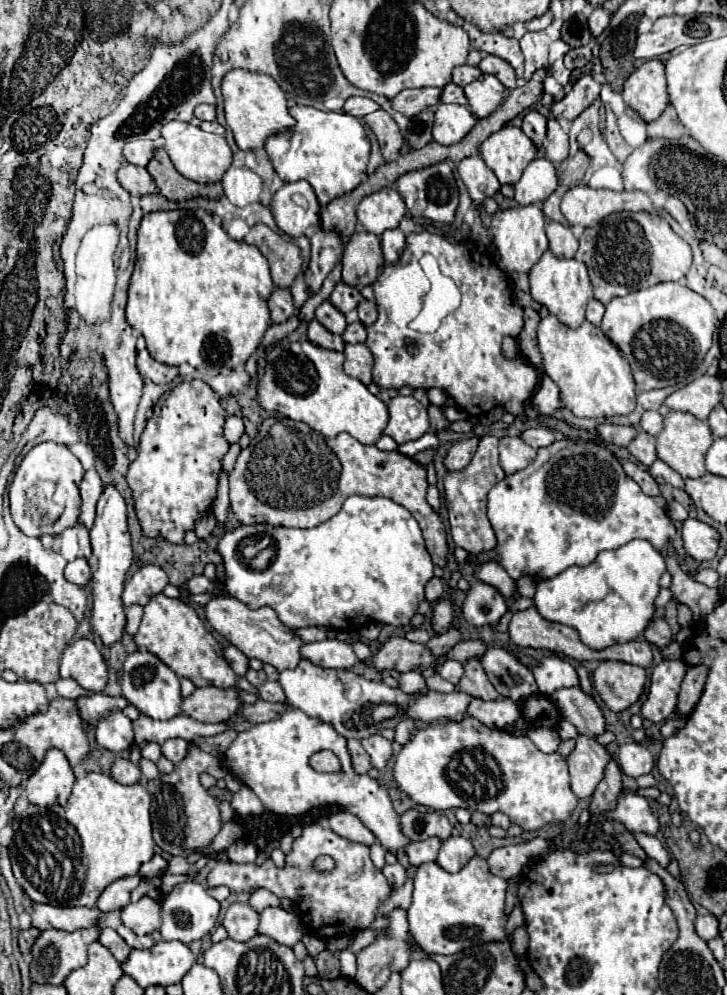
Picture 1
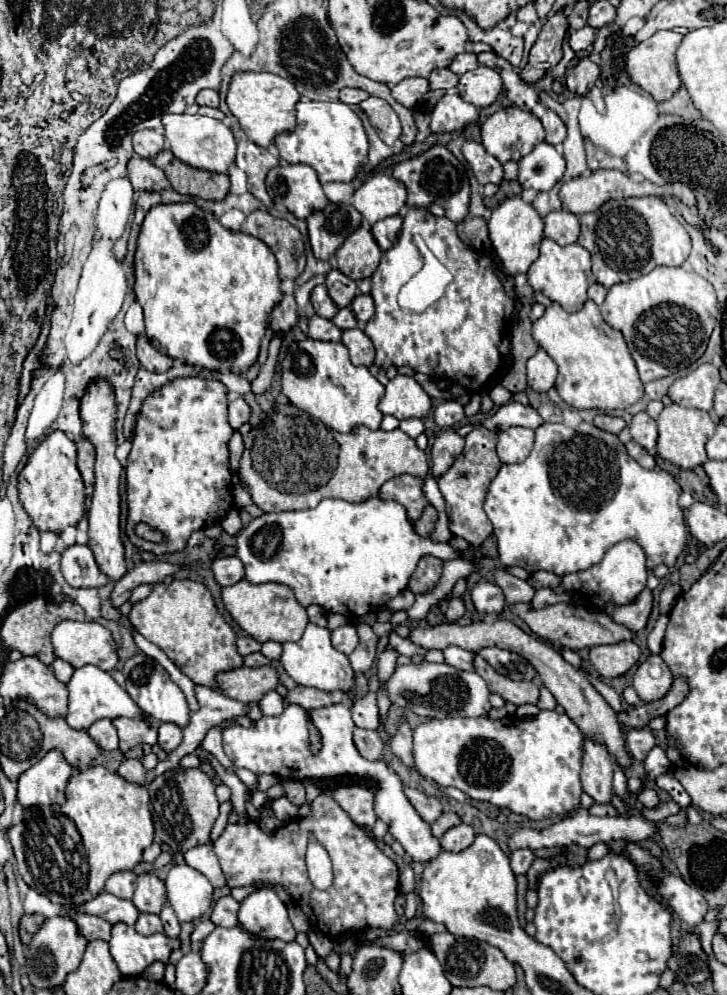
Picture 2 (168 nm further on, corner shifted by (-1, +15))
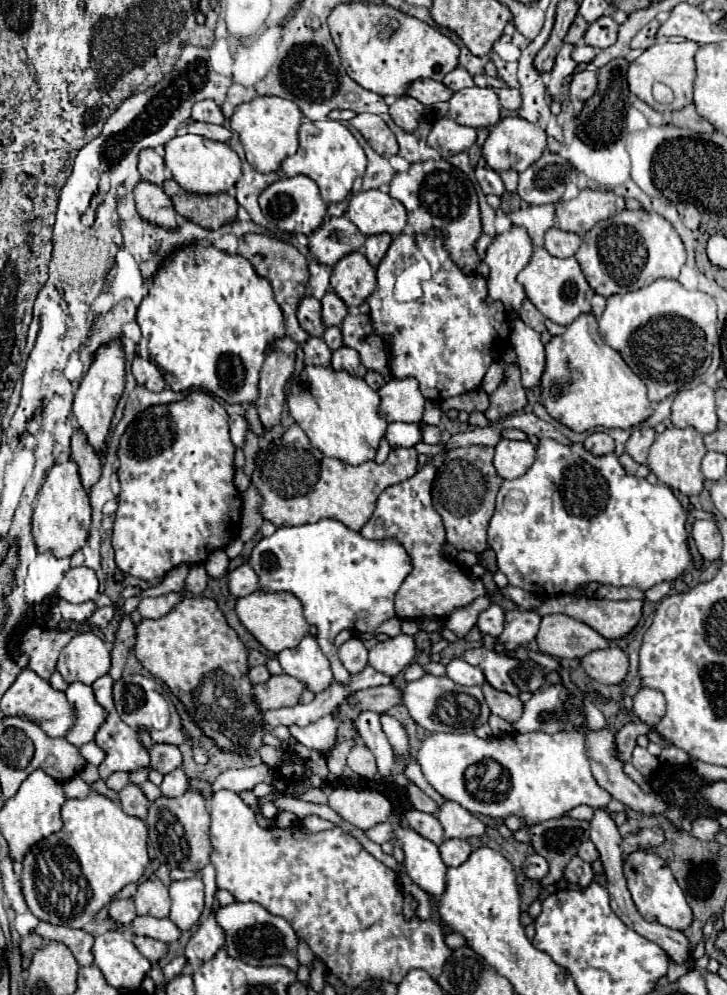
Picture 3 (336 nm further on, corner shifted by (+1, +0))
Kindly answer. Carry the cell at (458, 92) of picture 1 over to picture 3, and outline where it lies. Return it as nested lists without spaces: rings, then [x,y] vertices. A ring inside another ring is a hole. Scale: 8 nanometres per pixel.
[[[418,79],[408,89],[408,95],[418,99],[422,105],[434,105],[438,101],[448,101],[452,97],[452,91],[444,83],[440,83],[440,81]]]

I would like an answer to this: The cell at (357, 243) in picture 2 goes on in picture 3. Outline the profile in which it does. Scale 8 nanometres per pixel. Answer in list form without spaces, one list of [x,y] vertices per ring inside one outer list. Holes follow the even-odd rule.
[[[354,251],[334,265],[330,285],[348,307],[358,307],[362,301],[368,299],[368,295],[374,293],[376,271],[368,263],[364,253]]]

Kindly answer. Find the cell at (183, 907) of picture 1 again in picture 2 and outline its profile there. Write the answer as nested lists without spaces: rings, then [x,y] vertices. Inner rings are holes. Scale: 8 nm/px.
[[[188,864],[172,866],[164,882],[168,890],[168,902],[180,922],[192,922],[210,910],[214,888],[202,872],[190,868]]]

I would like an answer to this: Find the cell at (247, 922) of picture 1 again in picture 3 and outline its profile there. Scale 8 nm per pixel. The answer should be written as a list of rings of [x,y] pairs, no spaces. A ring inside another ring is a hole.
[[[212,913],[208,919],[200,923],[198,931],[190,937],[184,953],[188,961],[194,961],[194,959],[208,961],[220,947],[224,947],[224,939],[226,939],[224,929],[216,923],[216,915]]]

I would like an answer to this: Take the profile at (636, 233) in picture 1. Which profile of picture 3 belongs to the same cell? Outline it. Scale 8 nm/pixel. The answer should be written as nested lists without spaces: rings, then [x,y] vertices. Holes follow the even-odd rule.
[[[626,209],[596,223],[582,237],[582,247],[576,253],[576,261],[580,263],[592,291],[602,297],[610,297],[616,293],[636,291],[660,277],[678,279],[678,273],[686,263],[686,251],[668,219],[644,209]]]

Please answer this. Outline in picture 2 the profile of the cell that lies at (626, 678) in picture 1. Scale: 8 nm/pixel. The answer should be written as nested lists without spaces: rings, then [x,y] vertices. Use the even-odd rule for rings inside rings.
[[[632,640],[590,648],[592,666],[606,678],[624,674],[638,662],[638,658],[640,658],[640,648]]]

